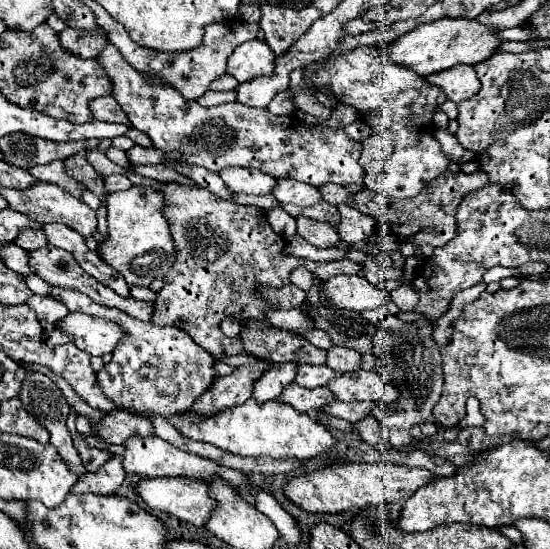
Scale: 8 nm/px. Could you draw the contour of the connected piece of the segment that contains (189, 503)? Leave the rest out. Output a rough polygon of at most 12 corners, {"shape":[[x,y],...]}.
{"shape":[[144,477],[134,493],[156,511],[202,527],[214,501],[188,477]]}

